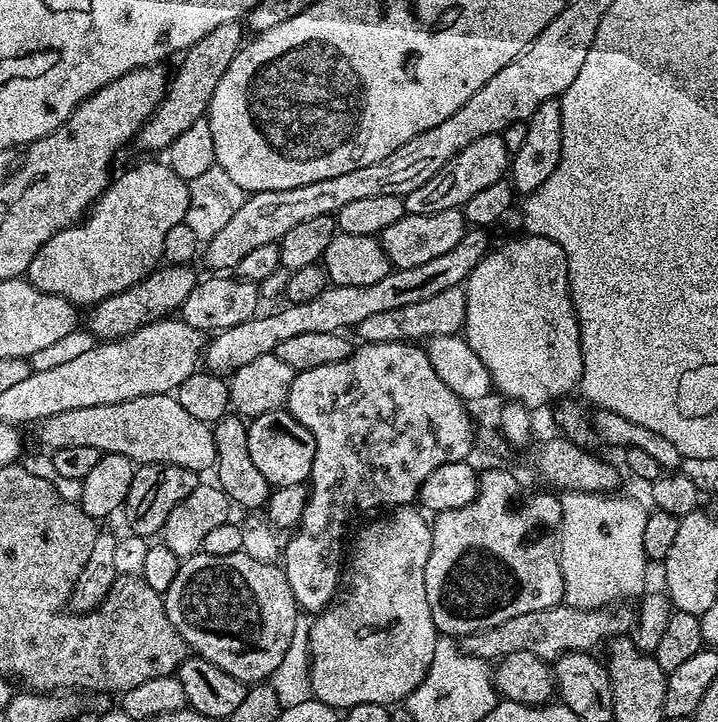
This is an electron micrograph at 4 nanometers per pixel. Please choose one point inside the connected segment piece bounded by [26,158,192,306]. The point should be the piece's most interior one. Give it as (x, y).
(120, 241)

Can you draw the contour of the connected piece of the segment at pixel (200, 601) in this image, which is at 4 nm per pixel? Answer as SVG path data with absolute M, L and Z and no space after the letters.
M201 550L187 557L178 570L178 578L170 582L170 590L163 593L163 597L164 614L170 618L174 630L182 634L189 649L206 662L218 666L218 670L226 670L230 678L238 678L246 686L272 677L298 627L298 605L283 567L276 562L258 562L258 558L250 558L250 554L241 551L215 556Z

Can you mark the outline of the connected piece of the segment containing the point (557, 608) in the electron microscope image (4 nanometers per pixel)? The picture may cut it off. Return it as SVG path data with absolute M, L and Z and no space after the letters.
M561 602L550 606L546 610L534 610L531 614L518 614L514 618L506 618L502 626L494 626L490 630L478 630L474 634L463 637L459 641L460 651L474 658L482 658L489 662L499 662L506 654L518 654L519 652L529 652L538 654L538 658L549 662L555 661L556 657L567 652L592 652L596 647L609 642L616 636L627 636L637 627L637 613L624 602L607 608L575 608L567 602Z

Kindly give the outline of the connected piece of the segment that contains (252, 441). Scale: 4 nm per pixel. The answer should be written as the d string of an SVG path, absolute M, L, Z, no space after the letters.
M287 410L267 412L248 424L248 445L254 466L272 488L303 484L311 477L314 466L314 434Z

